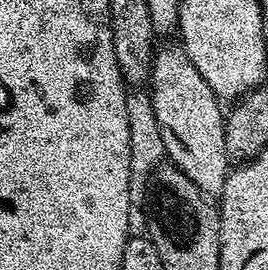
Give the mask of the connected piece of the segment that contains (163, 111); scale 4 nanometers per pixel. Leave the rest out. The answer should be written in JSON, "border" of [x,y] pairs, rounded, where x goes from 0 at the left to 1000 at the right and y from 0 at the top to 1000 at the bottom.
{"border":[[[675,170],[578,185],[552,348],[593,452],[616,585],[668,619],[731,700],[787,730],[825,726],[851,644],[832,385],[813,352],[791,344],[776,300],[746,285],[746,256],[716,241]]]}

